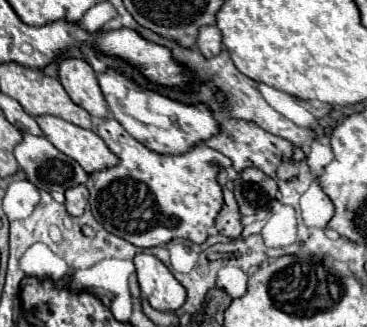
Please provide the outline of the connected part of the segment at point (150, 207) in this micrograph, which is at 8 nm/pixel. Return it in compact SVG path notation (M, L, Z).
M106 119L98 127L98 135L118 155L120 163L112 169L90 175L86 187L90 191L90 209L94 219L110 233L126 239L136 247L166 245L172 239L188 239L196 245L204 243L208 229L224 205L222 187L216 181L218 167L228 169L228 157L198 143L178 157L160 155L132 139L116 119Z

